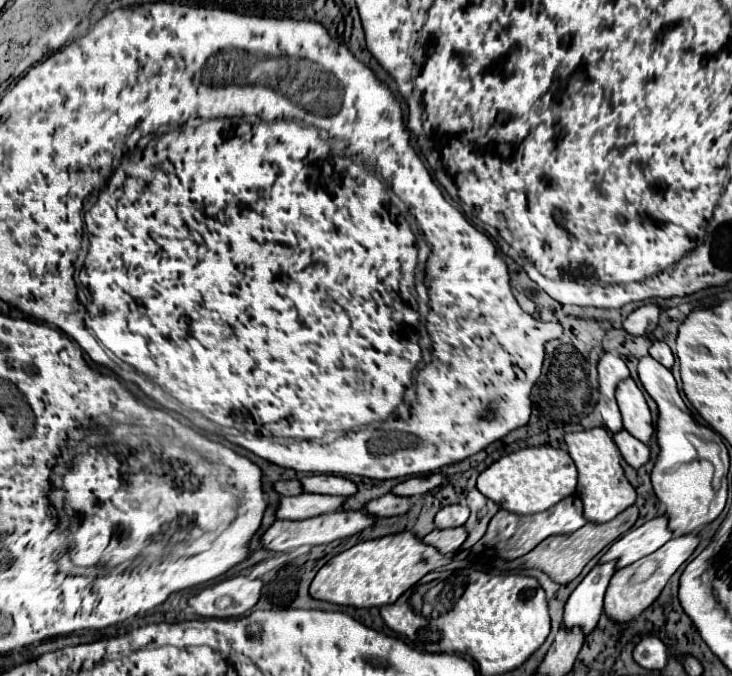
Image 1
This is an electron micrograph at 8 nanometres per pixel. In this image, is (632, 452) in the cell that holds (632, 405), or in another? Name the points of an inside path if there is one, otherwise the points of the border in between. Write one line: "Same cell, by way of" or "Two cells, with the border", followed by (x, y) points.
Two cells, with the border (624, 429), (629, 434), (631, 434), (633, 438), (640, 440), (643, 444), (646, 444), (649, 447)

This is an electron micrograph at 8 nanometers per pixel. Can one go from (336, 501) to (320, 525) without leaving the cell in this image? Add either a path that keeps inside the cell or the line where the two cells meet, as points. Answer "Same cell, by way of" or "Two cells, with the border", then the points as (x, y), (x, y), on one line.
Two cells, with the border (277, 519), (299, 521), (314, 518), (315, 516), (322, 516), (323, 514), (331, 514), (331, 512), (336, 512), (340, 510)

